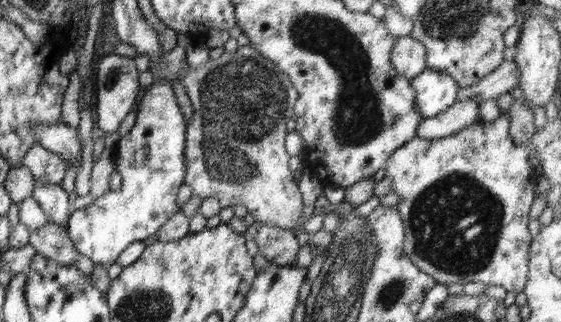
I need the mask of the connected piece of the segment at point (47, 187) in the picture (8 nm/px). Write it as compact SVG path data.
M37 181L34 186L32 197L49 216L50 222L60 224L66 228L69 216L68 193L61 185L49 181Z

